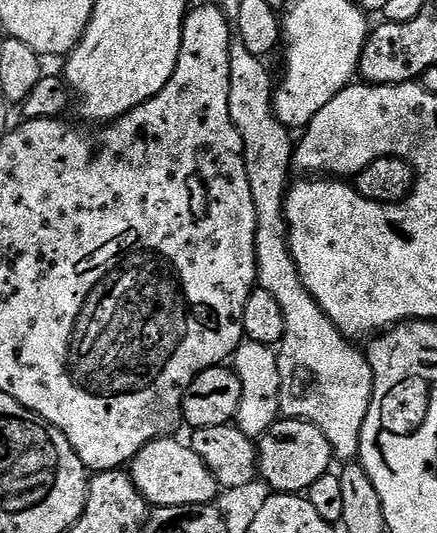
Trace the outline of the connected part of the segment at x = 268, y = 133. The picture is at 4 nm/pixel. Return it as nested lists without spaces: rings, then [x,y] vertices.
[[[240,40],[232,41],[228,106],[231,120],[242,137],[247,180],[250,181],[251,196],[254,197],[256,209],[256,282],[259,287],[266,289],[266,293],[273,295],[278,305],[282,305],[282,317],[286,317],[286,333],[280,338],[280,352],[277,353],[276,359],[272,356],[273,348],[261,343],[244,341],[237,347],[230,363],[242,385],[242,401],[238,405],[234,423],[242,433],[259,437],[272,427],[279,415],[286,419],[305,419],[308,423],[318,425],[318,429],[326,433],[326,441],[330,441],[333,456],[337,460],[352,461],[360,454],[360,434],[366,421],[366,413],[370,409],[374,373],[368,364],[367,354],[361,348],[359,351],[348,336],[336,328],[334,321],[326,317],[318,301],[314,301],[314,297],[306,289],[294,265],[294,257],[288,248],[288,223],[284,220],[284,196],[294,161],[294,137],[292,139],[291,130],[277,120],[272,106],[274,79],[271,79],[263,63],[265,62],[250,53]]]

